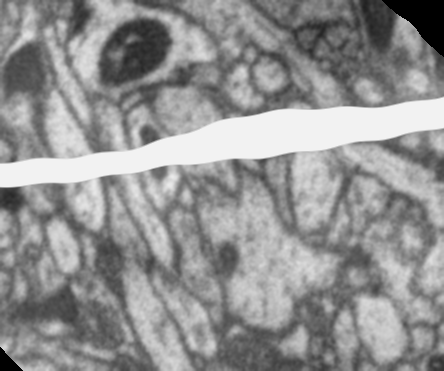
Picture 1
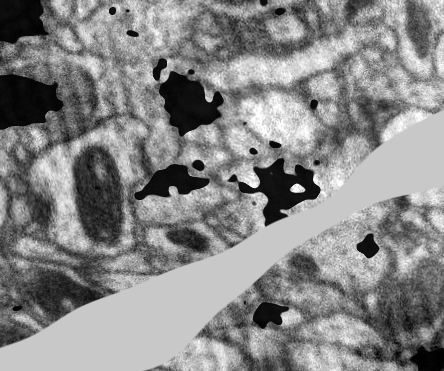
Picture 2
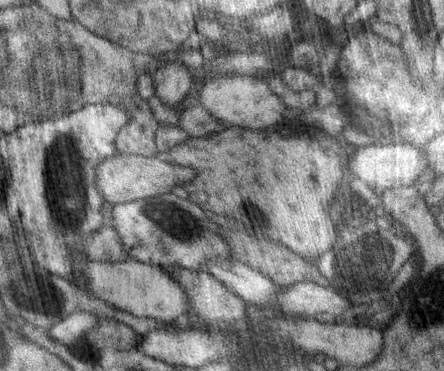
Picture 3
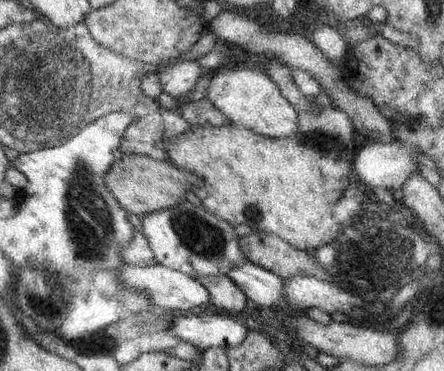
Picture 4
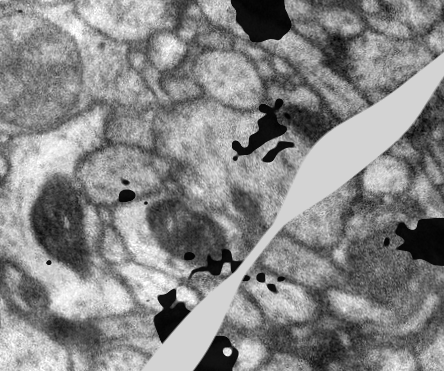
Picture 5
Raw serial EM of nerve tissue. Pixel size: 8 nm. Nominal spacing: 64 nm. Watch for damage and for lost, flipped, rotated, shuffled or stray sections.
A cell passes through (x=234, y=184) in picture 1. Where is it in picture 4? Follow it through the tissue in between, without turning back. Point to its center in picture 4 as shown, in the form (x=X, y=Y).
(x=146, y=183)

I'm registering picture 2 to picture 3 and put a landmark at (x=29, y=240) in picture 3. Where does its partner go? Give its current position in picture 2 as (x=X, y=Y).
(x=68, y=262)

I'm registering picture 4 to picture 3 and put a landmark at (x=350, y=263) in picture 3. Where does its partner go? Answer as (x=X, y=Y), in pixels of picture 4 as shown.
(x=356, y=260)

